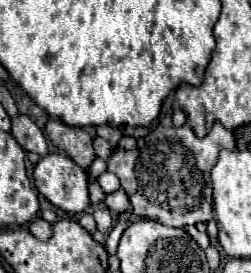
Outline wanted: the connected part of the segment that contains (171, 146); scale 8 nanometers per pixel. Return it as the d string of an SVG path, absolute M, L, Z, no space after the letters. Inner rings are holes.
M214 123L208 135L196 137L190 125L172 127L172 125L158 125L152 133L138 141L138 147L132 151L116 147L112 155L106 159L108 171L120 179L122 189L128 193L132 203L132 213L144 219L154 219L170 227L184 227L194 223L208 223L212 219L212 183L210 183L210 169L216 165L220 149L234 149L234 135L222 123Z

